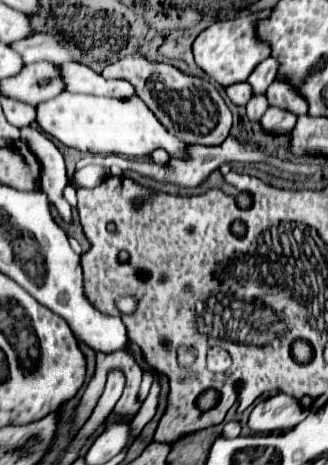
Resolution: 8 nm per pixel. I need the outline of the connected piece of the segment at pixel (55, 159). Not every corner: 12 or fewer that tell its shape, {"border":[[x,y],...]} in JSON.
{"border":[[22,128],[22,142],[40,162],[42,190],[70,222],[62,198],[68,184],[64,158],[36,128]]}

